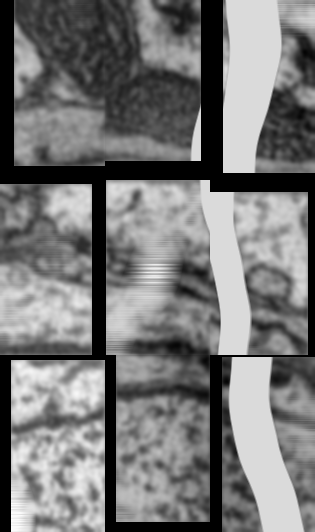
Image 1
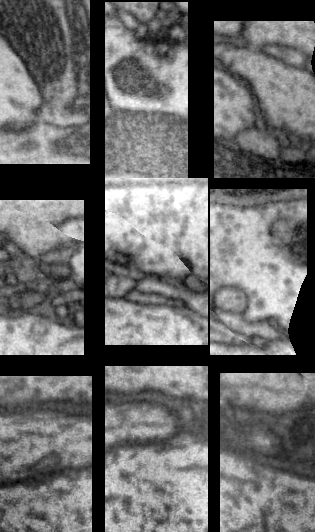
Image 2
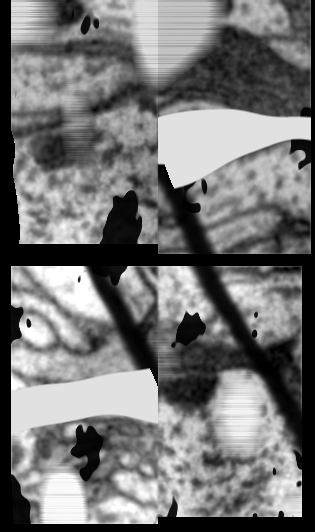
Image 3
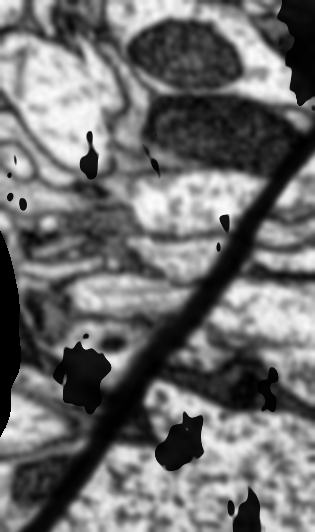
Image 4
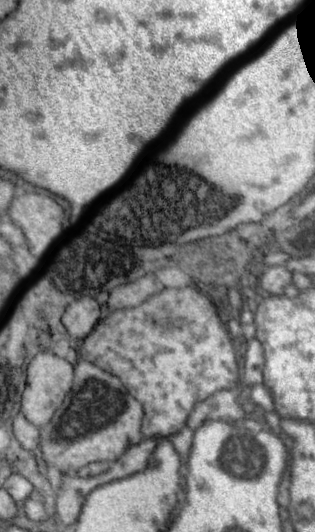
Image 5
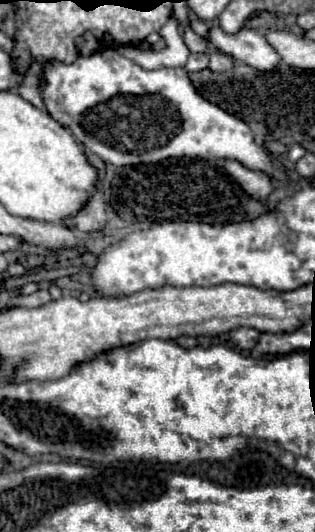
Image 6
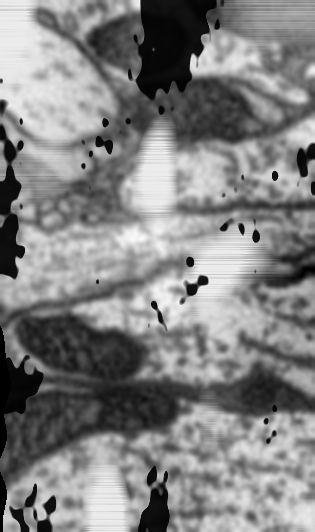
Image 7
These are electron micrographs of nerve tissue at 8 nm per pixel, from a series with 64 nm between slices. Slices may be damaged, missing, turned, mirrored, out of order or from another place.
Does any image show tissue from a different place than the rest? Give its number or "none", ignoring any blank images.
5

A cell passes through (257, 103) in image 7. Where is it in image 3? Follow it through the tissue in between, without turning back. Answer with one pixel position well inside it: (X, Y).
(296, 54)

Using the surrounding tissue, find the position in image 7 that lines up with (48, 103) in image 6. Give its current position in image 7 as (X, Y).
(59, 22)

